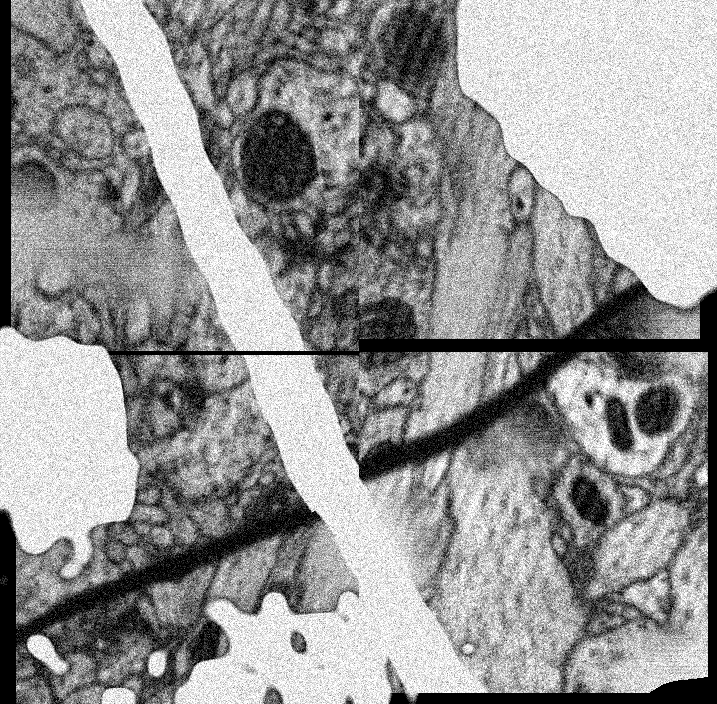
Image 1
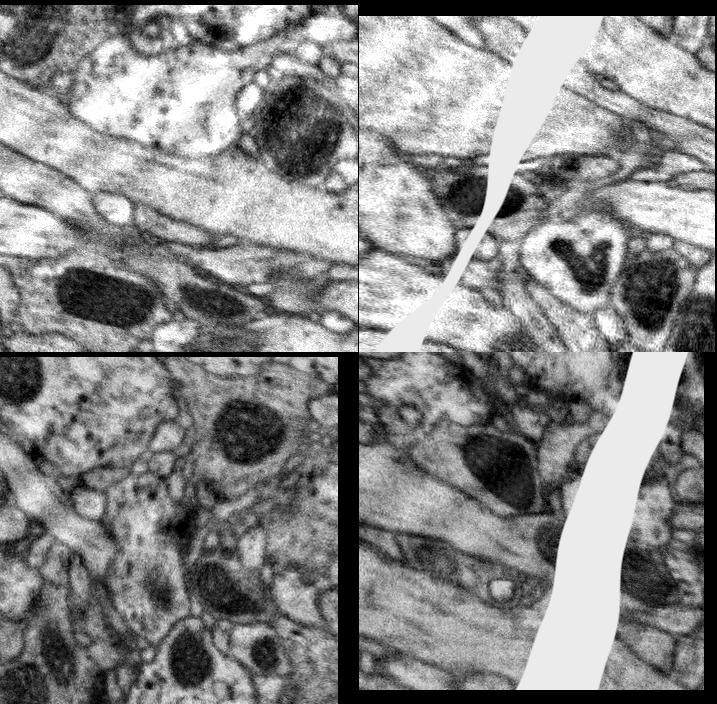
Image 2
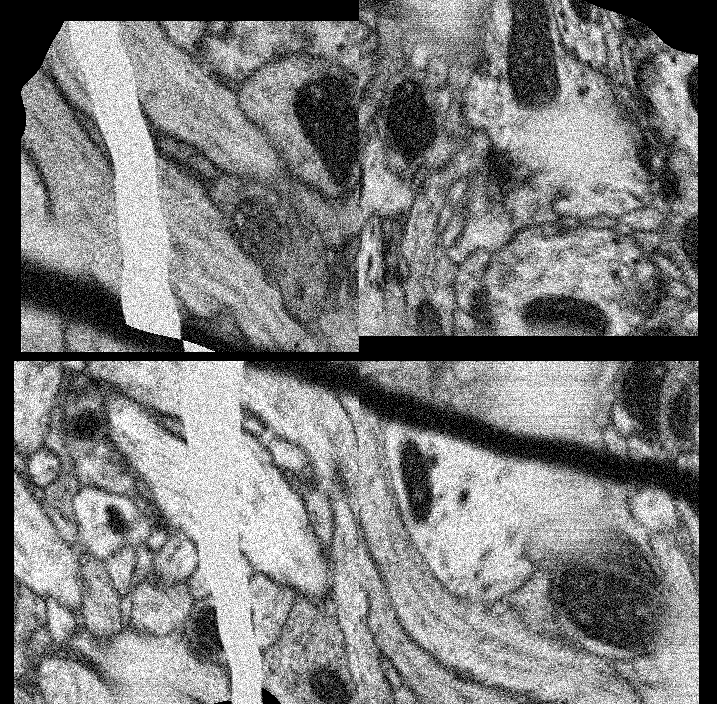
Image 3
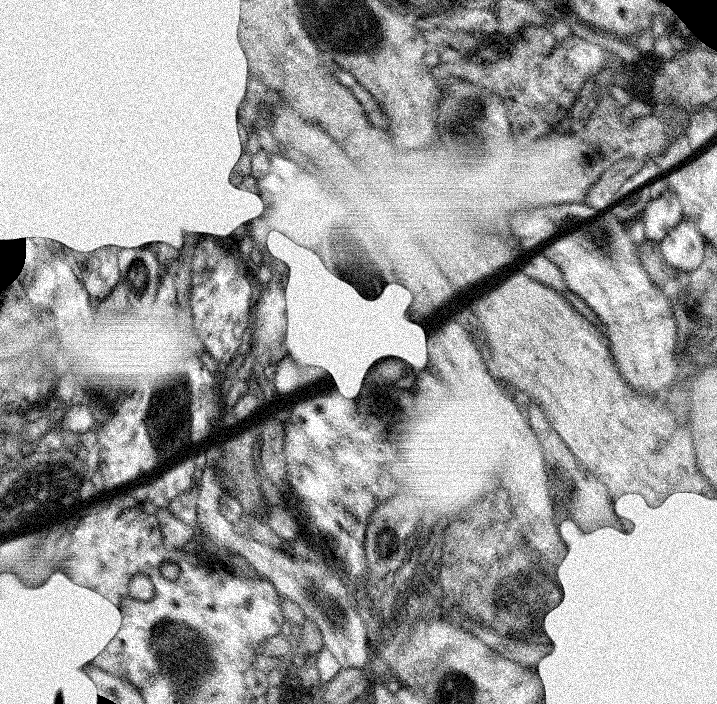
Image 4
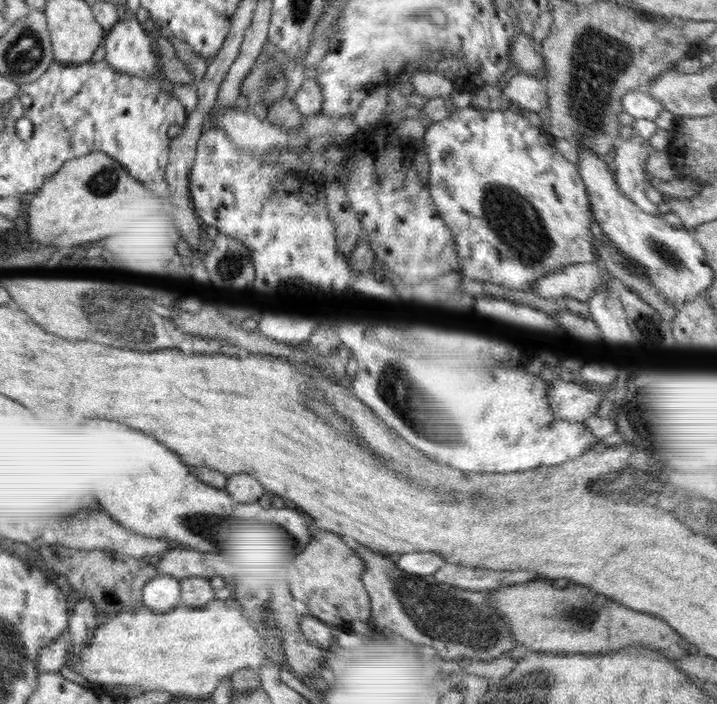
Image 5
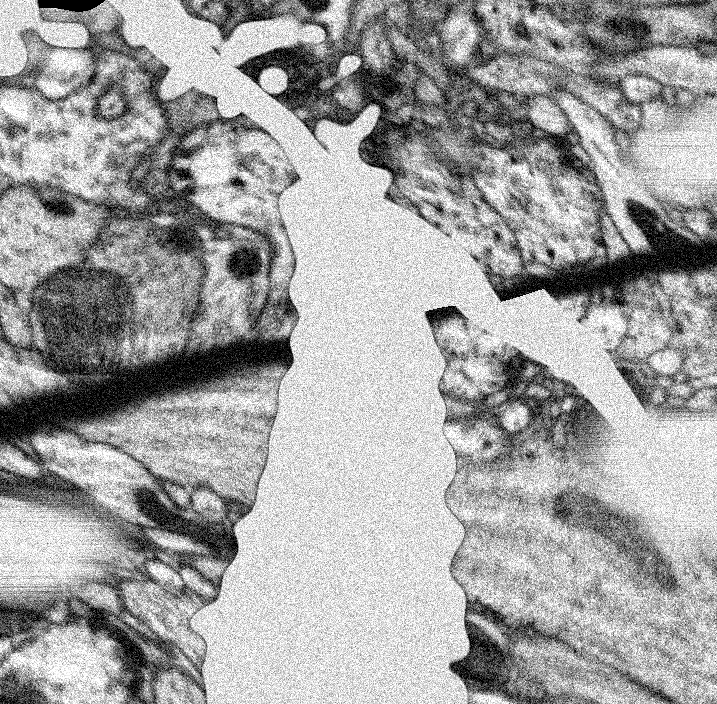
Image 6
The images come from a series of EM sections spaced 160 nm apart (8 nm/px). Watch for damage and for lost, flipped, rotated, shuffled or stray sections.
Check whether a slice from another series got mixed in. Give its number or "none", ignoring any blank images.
none

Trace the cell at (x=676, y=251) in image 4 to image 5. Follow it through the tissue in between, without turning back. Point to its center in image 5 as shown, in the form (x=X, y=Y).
(x=164, y=595)

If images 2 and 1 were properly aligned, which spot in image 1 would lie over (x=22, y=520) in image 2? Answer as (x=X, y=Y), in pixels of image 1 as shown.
(x=169, y=436)

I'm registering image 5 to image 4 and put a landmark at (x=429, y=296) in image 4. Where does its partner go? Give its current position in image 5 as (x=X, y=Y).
(x=363, y=433)

